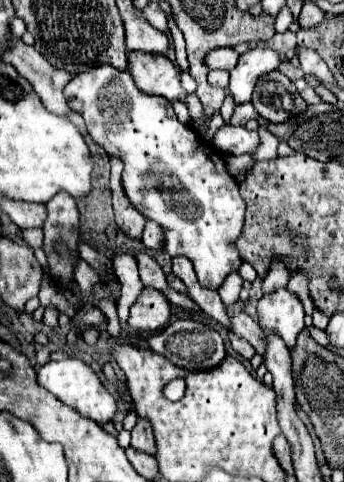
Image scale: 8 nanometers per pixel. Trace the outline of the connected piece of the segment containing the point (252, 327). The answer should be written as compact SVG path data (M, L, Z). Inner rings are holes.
M237 312L237 314L231 314L231 324L229 324L229 330L235 332L237 336L245 338L251 342L251 346L255 348L257 354L263 356L263 340L261 340L261 326L257 320L253 320L249 314L245 312Z

